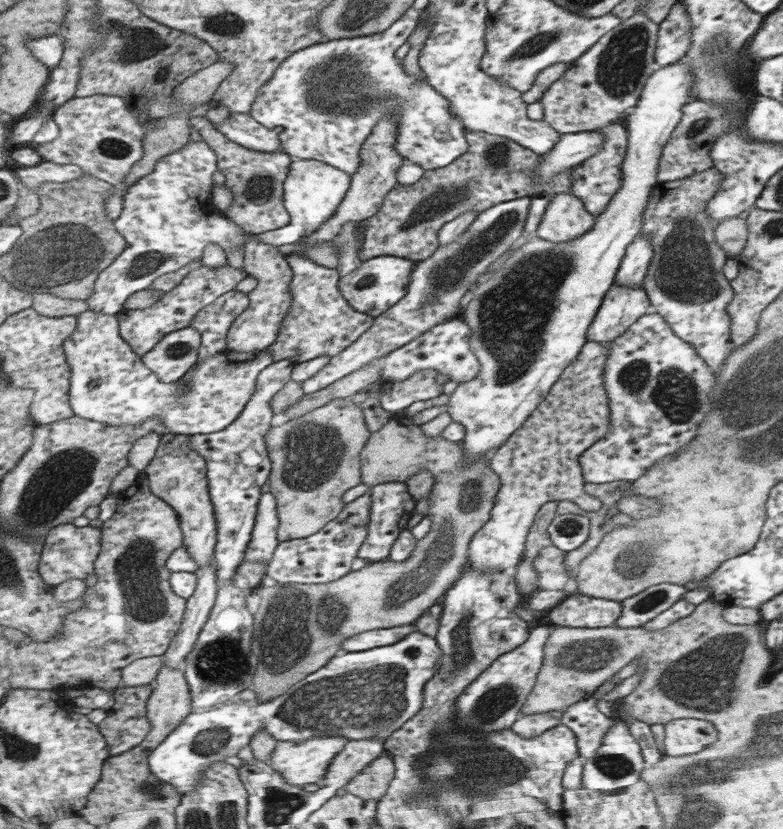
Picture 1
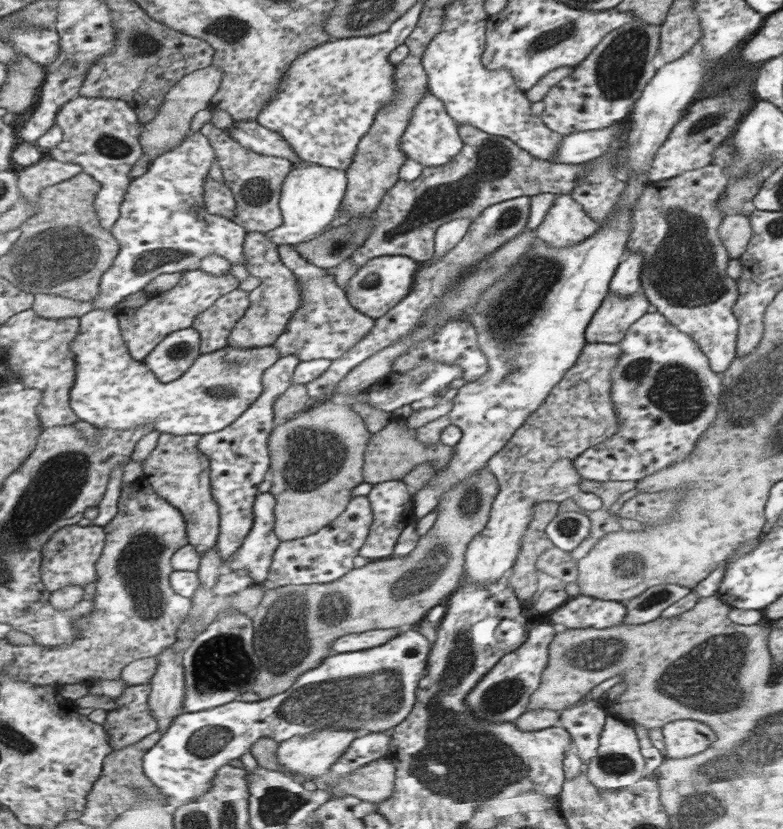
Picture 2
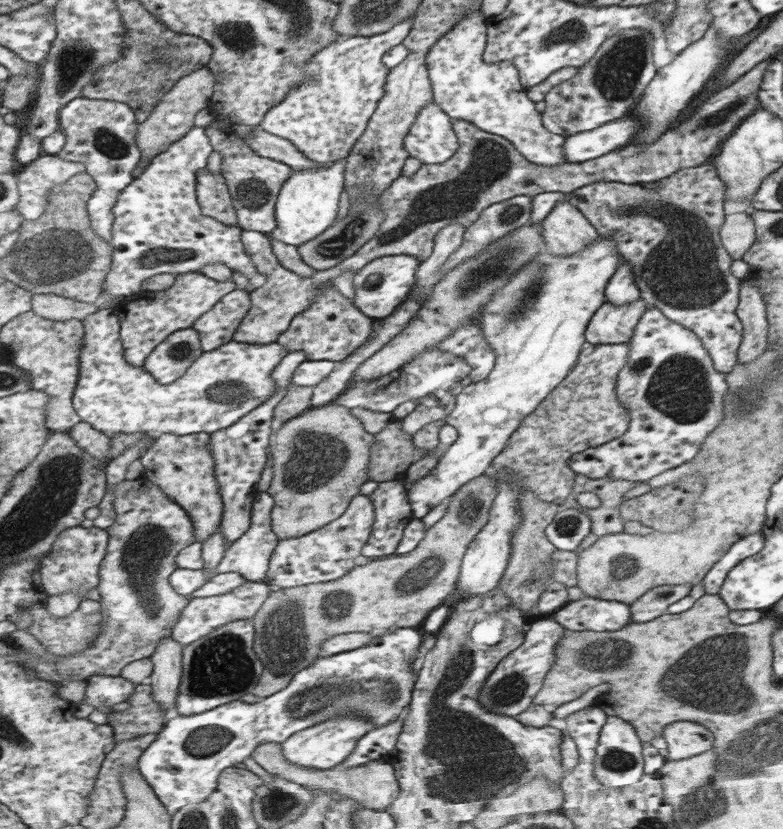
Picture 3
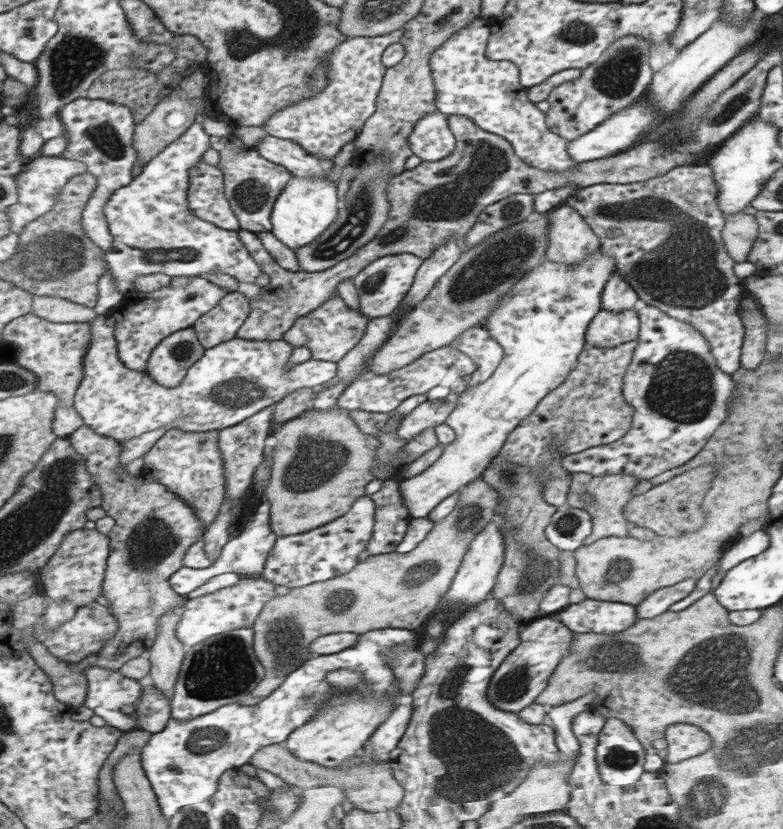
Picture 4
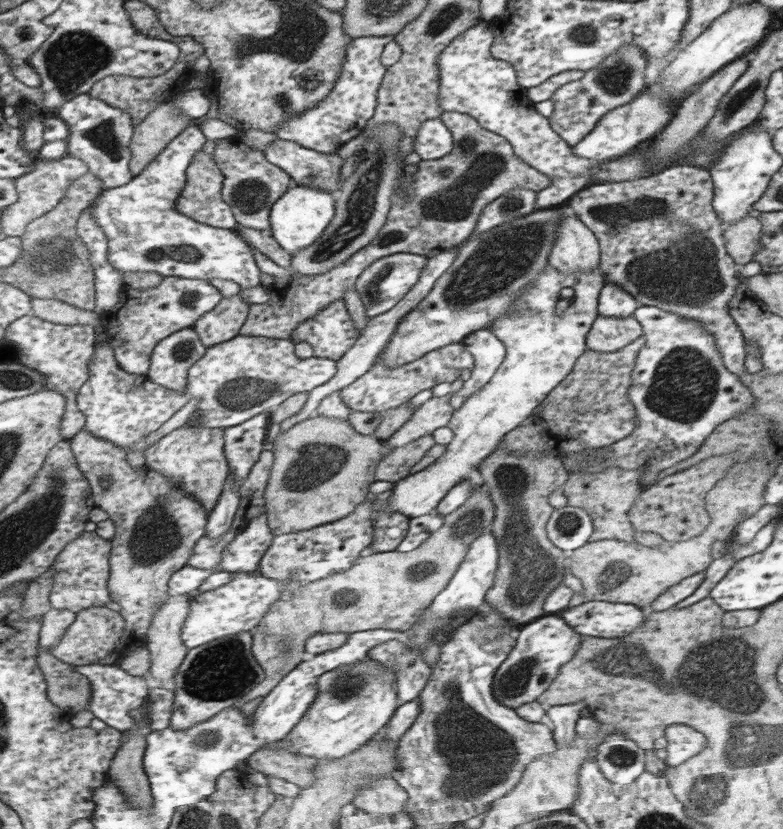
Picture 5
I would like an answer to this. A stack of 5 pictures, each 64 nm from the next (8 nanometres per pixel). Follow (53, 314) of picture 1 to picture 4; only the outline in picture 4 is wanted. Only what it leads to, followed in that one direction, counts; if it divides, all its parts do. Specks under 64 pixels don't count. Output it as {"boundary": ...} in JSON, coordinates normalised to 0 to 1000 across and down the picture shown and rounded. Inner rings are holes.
{"boundary":[[[45,357],[42,379],[57,384],[68,391],[119,391],[126,379],[121,372],[91,364],[86,359],[65,359],[65,357]]]}

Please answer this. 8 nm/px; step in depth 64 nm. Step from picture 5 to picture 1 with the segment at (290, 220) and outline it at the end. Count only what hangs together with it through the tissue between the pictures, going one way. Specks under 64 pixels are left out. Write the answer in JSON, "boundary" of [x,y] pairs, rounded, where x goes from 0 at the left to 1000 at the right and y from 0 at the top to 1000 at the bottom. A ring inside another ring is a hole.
{"boundary":[[[377,193],[372,200],[369,217],[364,220],[364,248],[372,258],[372,270],[356,277],[344,277],[328,285],[313,282],[313,292],[341,292],[349,297],[367,297],[367,294],[387,294],[395,285],[407,280],[413,270],[423,268],[423,263],[430,261],[433,251],[438,248],[438,241],[443,241],[443,232],[448,229],[451,210],[420,200],[407,193]]]}

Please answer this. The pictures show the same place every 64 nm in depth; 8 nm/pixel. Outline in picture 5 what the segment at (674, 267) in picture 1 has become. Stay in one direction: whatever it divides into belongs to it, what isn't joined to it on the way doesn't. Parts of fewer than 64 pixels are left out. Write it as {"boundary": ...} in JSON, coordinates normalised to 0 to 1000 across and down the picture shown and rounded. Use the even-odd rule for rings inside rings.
{"boundary":[[[860,198],[860,200],[849,200],[844,203],[842,207],[831,210],[829,215],[814,215],[814,217],[801,217],[801,220],[780,220],[780,222],[760,222],[760,224],[752,224],[752,227],[745,227],[737,236],[729,236],[729,241],[724,244],[724,248],[729,251],[729,256],[734,258],[734,263],[760,285],[762,290],[762,299],[765,299],[765,306],[768,306],[768,314],[765,314],[765,331],[773,333],[773,345],[791,345],[796,347],[798,352],[803,352],[814,364],[819,364],[821,369],[839,369],[844,374],[852,374],[852,376],[867,376],[870,381],[877,381],[877,384],[888,384],[893,386],[916,410],[916,420],[918,420],[918,427],[923,432],[923,439],[928,441],[928,446],[934,446],[941,456],[946,456],[951,461],[951,425],[949,425],[949,403],[946,398],[941,396],[939,386],[934,384],[931,379],[931,362],[936,359],[939,355],[939,347],[941,347],[941,335],[936,335],[936,328],[939,328],[939,318],[936,314],[926,306],[926,299],[923,299],[923,290],[921,290],[921,273],[918,273],[918,263],[916,258],[911,256],[911,248],[908,248],[908,241],[911,241],[911,234],[913,234],[913,227],[911,227],[911,215],[908,215],[908,207],[905,205],[898,205],[898,203],[885,203],[880,198]]]}

